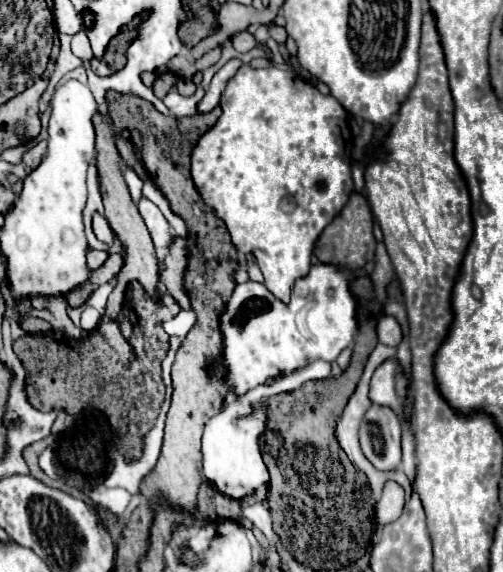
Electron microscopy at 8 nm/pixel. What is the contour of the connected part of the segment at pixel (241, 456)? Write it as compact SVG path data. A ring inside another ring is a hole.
M315 360L307 364L305 368L299 368L279 380L275 380L271 386L257 386L255 390L249 390L243 398L237 398L229 402L219 414L215 414L207 424L203 432L203 476L217 486L219 492L223 492L229 498L241 500L249 494L253 494L259 486L269 482L267 466L261 464L259 456L259 436L265 428L265 400L269 396L275 396L279 392L291 392L299 386L303 386L307 380L319 380L331 376L331 364L323 360Z

